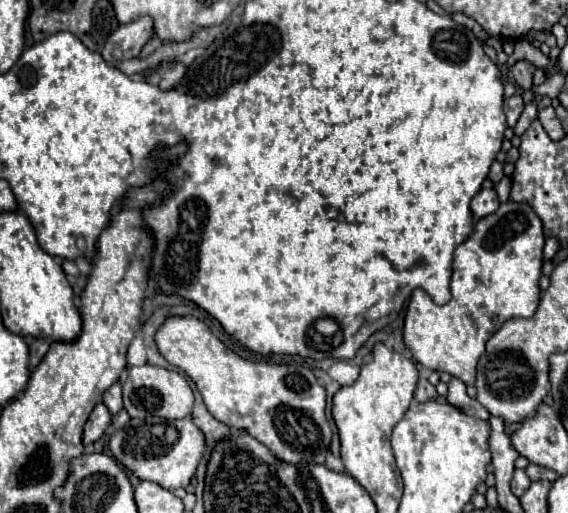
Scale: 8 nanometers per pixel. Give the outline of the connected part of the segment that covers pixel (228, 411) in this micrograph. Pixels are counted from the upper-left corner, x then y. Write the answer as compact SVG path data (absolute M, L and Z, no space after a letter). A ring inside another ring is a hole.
M169 318L155 336L159 352L163 358L183 370L197 386L197 390L203 396L203 402L207 410L229 426L231 430L247 430L253 438L263 442L277 460L287 464L299 464L301 460L325 464L325 456L331 448L331 426L325 416L325 388L317 384L317 378L313 372L301 364L261 364L261 362L249 362L239 358L235 352L223 346L213 332L199 322L197 318Z

